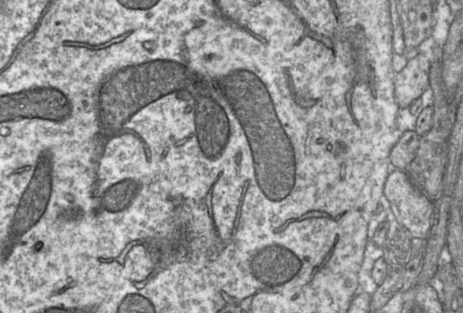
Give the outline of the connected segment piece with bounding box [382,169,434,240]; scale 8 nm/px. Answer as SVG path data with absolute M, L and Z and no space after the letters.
M391 169L383 184L383 199L412 237L427 239L434 203L418 190L406 171Z

